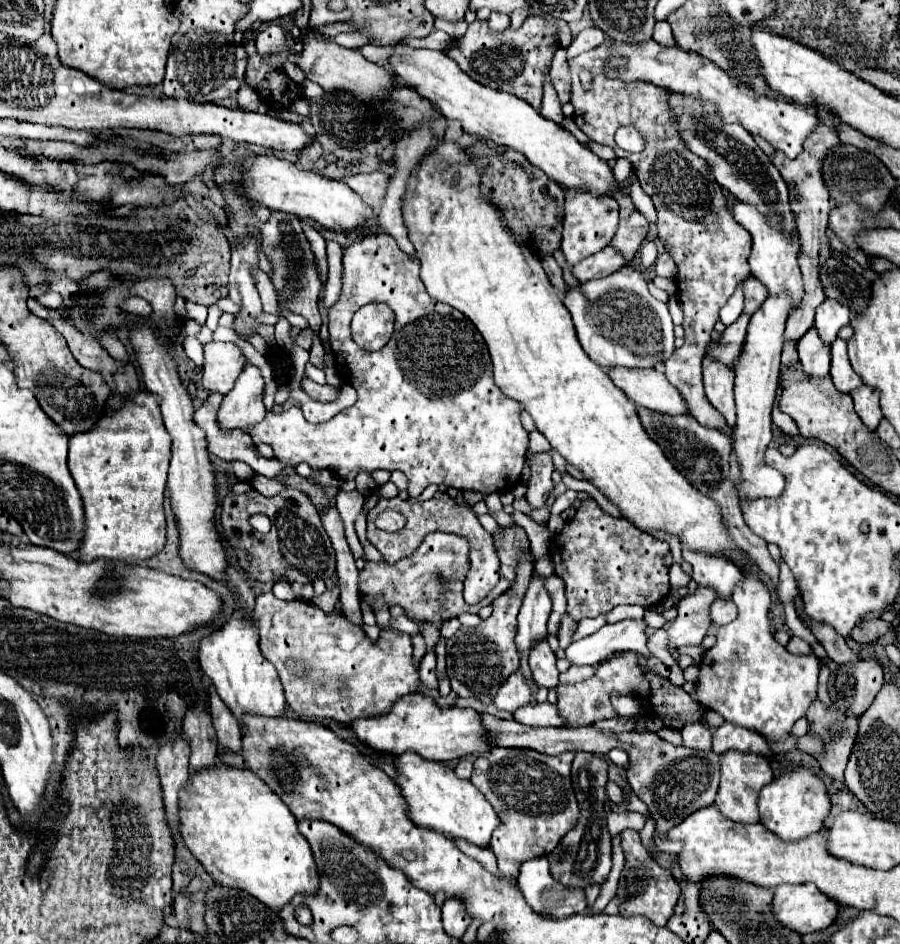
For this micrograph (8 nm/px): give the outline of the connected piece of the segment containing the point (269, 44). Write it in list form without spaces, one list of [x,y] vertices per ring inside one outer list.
[[[279,25],[267,27],[257,37],[257,51],[261,55],[265,55],[265,53],[277,53],[279,49],[285,49],[285,45],[287,45],[287,33]]]

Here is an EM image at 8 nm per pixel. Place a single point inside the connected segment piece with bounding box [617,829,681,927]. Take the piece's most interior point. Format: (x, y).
(645, 888)

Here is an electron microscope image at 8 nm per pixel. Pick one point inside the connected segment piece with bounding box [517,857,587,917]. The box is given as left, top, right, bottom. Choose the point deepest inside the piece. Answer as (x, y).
(545, 894)

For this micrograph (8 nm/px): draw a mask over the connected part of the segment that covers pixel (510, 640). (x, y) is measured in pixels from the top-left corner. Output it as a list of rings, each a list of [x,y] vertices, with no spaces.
[[[523,553],[523,559],[519,559],[519,575],[515,577],[515,587],[491,603],[491,617],[481,621],[477,627],[461,625],[459,631],[447,639],[447,675],[451,679],[451,689],[459,697],[473,697],[481,703],[491,703],[507,677],[519,669],[519,653],[515,651],[515,623],[533,573],[533,563],[535,557],[531,553]]]

